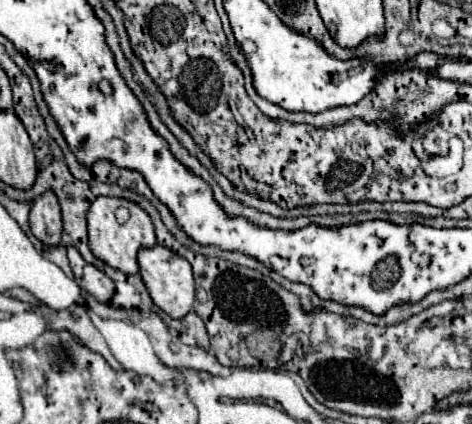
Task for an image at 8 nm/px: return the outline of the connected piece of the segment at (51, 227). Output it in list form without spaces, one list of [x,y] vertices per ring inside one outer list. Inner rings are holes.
[[[52,192],[36,198],[30,212],[32,234],[46,246],[60,246],[62,242],[62,216],[58,198]]]

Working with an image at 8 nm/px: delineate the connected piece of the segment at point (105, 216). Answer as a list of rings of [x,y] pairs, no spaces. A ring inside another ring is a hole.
[[[100,196],[92,202],[90,212],[88,212],[88,244],[98,260],[108,264],[114,270],[120,270],[124,274],[138,274],[138,264],[136,264],[136,254],[140,248],[150,248],[156,246],[156,236],[154,236],[154,226],[150,216],[134,202],[128,202],[124,198],[106,198]],[[116,208],[128,208],[130,218],[124,224],[118,224],[114,212]]]

